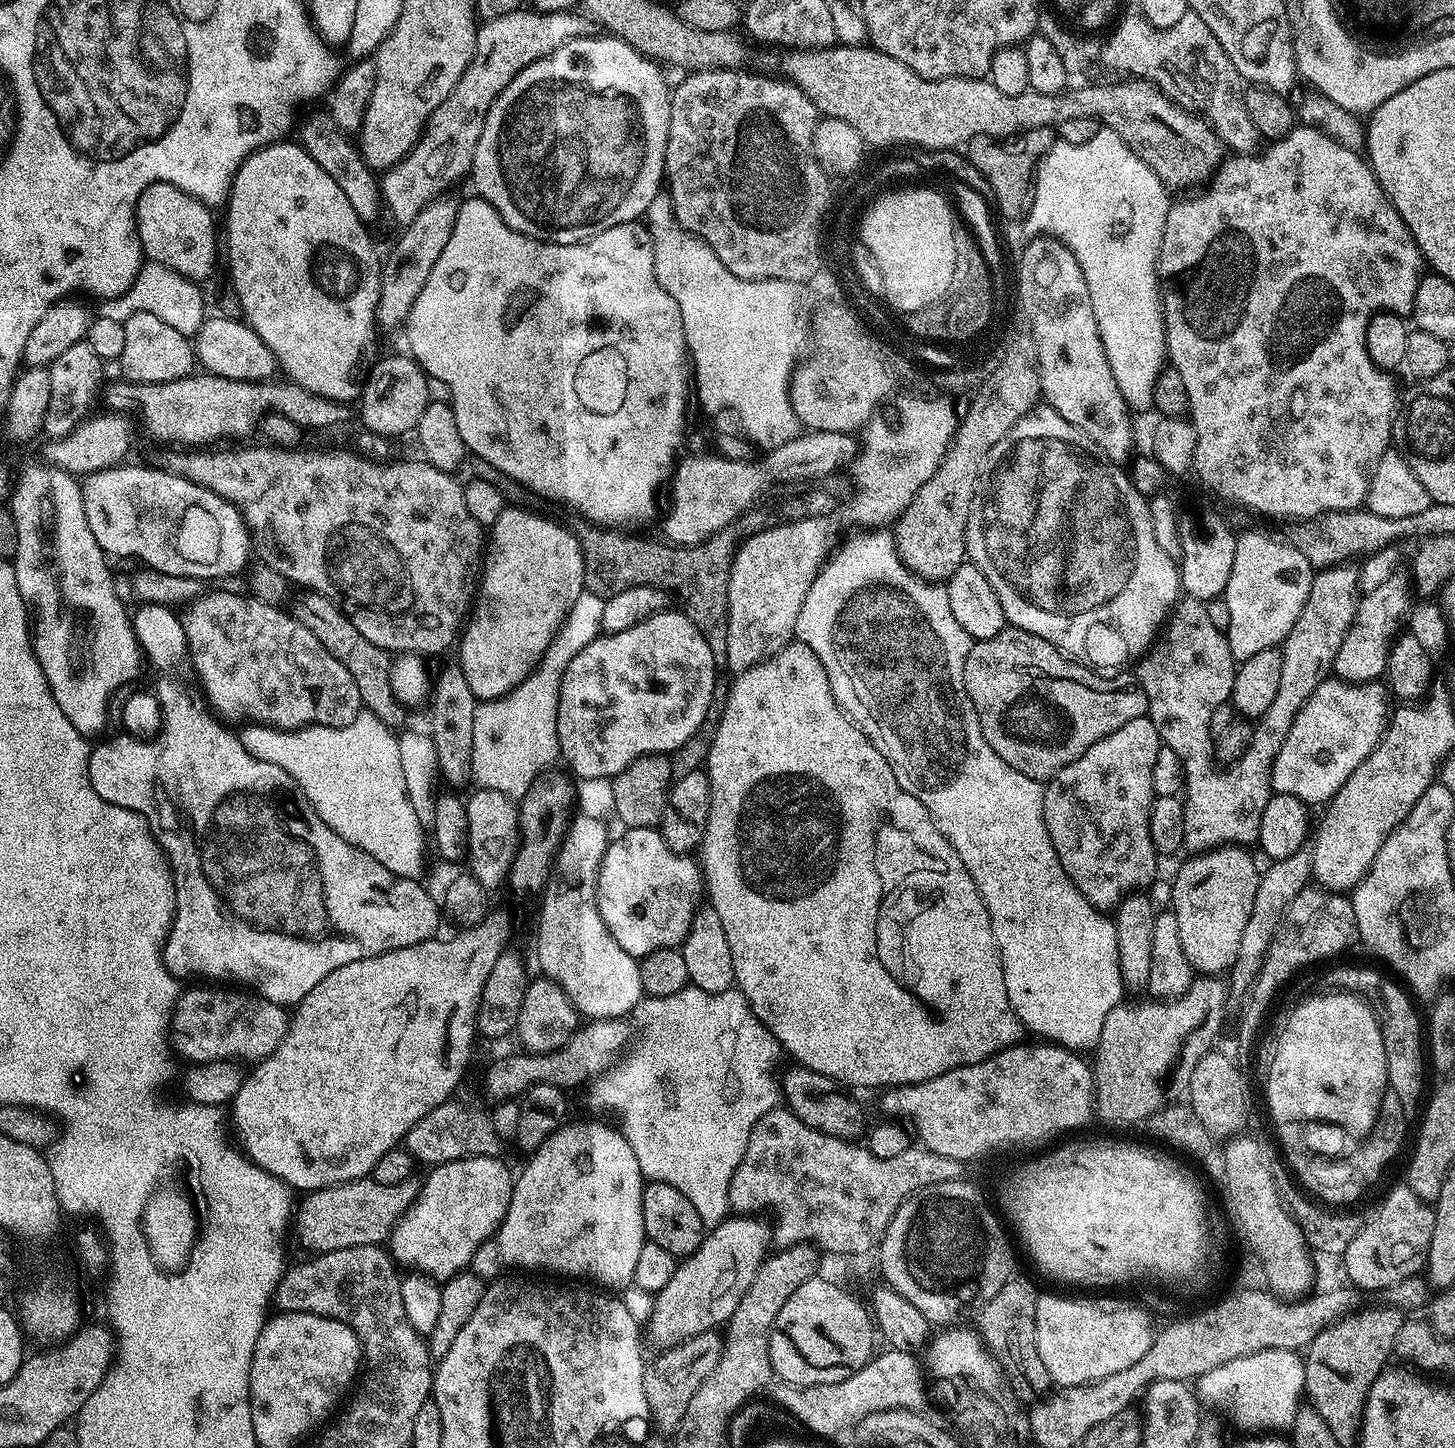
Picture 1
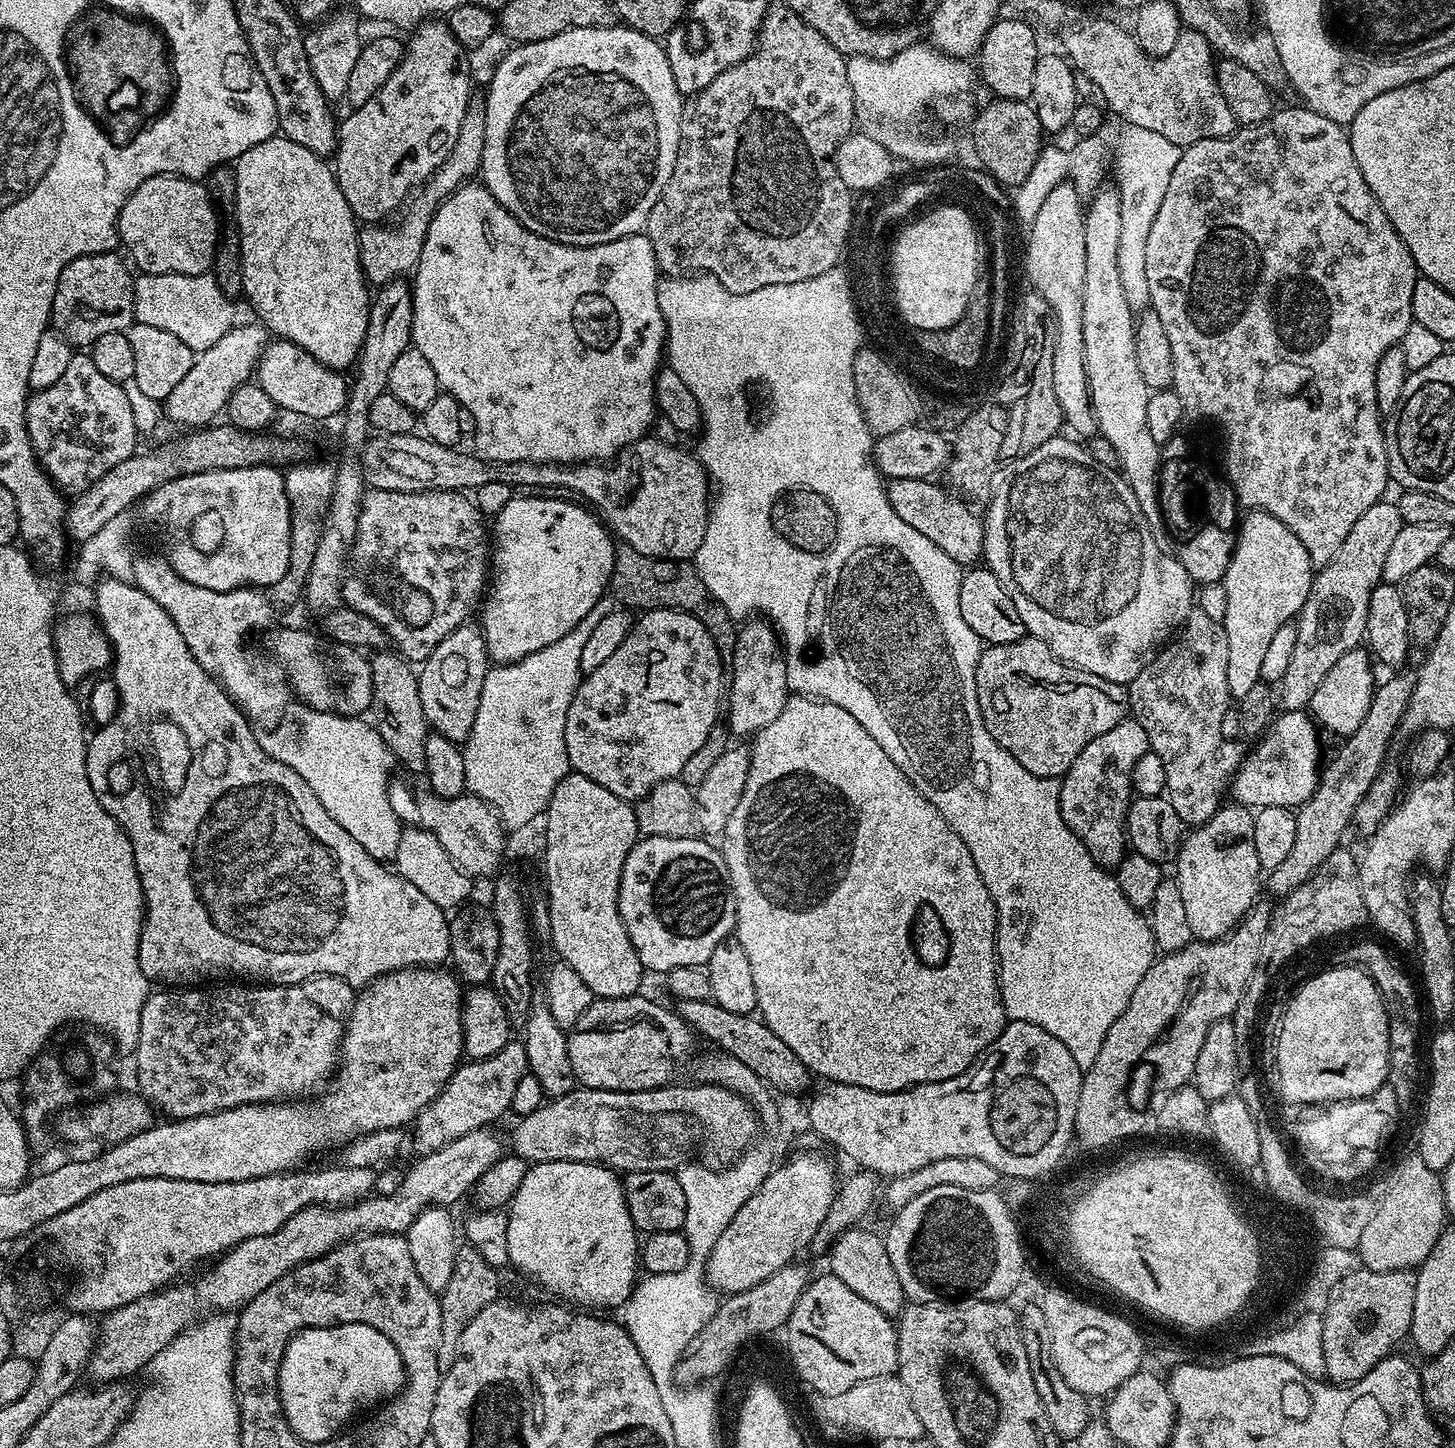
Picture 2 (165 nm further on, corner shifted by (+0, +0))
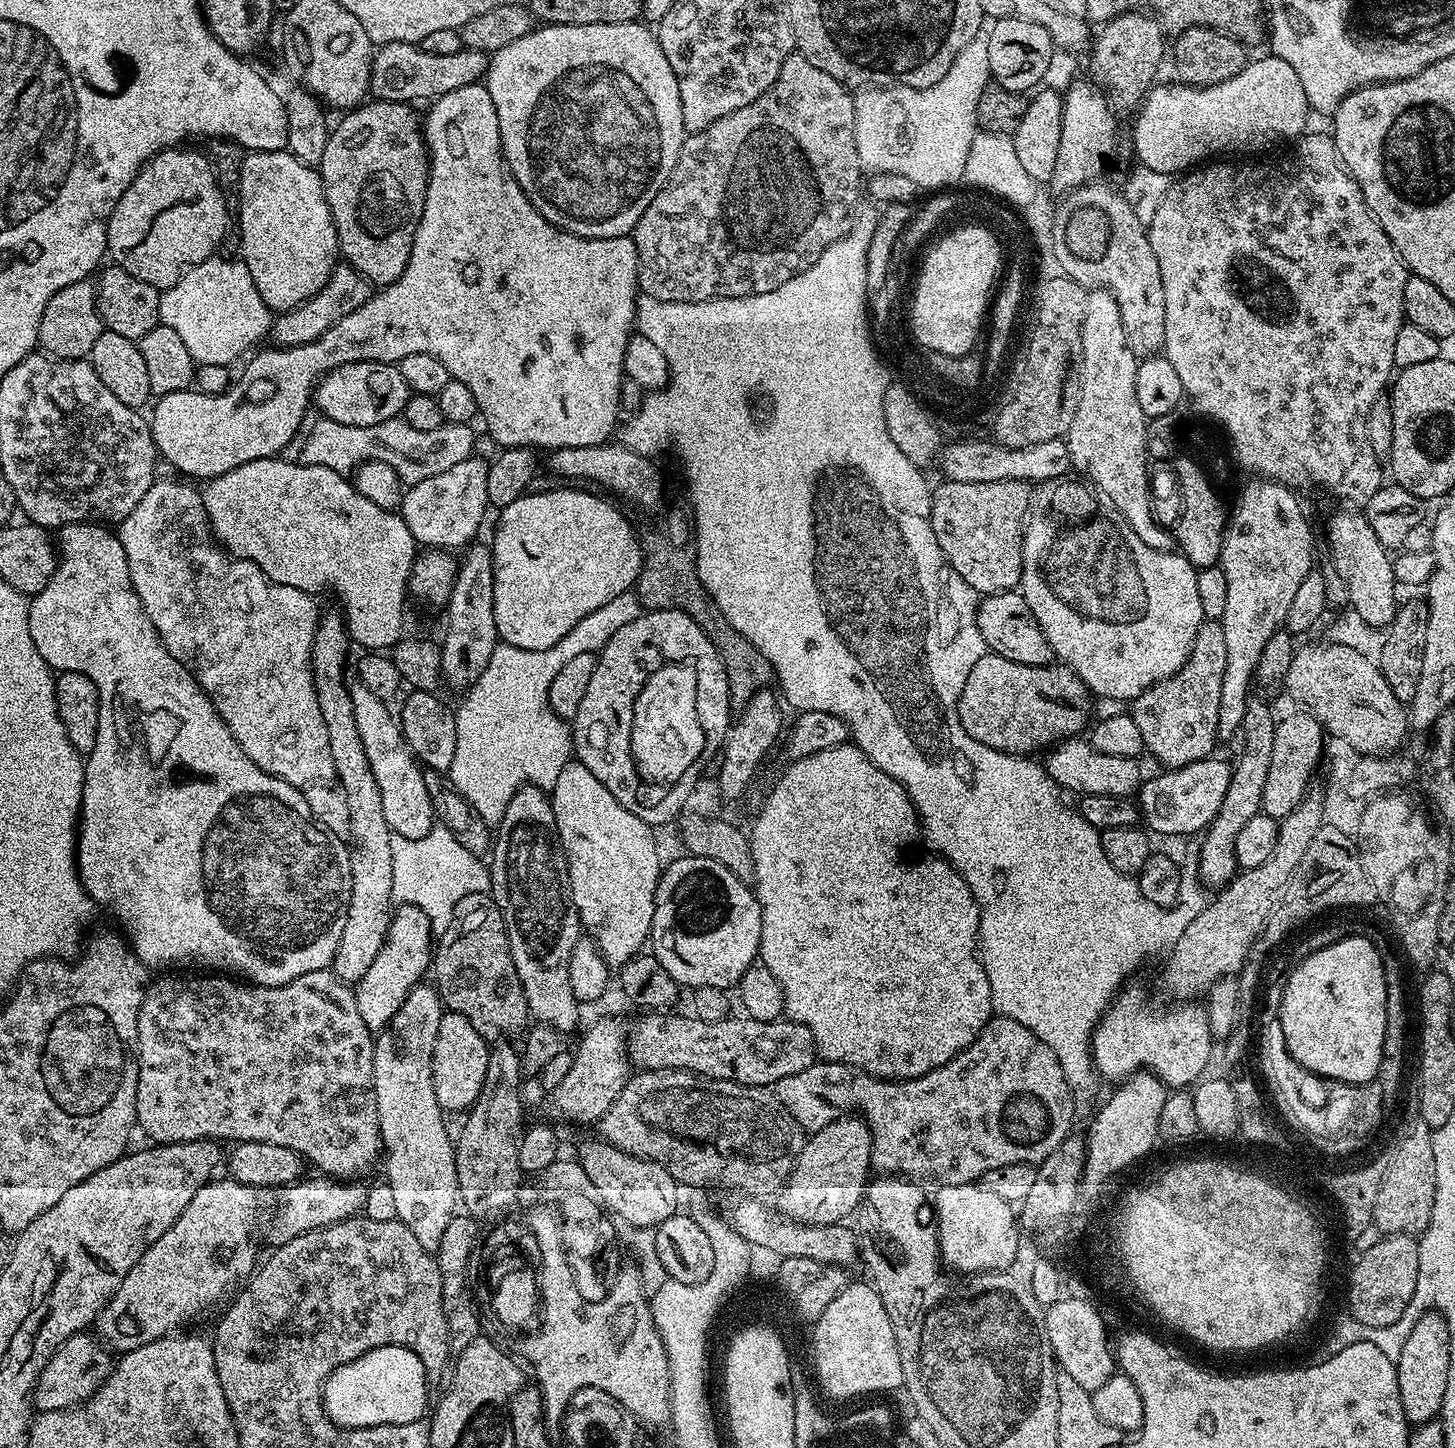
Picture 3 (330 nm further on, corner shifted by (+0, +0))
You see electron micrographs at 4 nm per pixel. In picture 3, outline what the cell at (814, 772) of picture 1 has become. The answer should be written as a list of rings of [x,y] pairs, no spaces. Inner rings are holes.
[[[845,742],[832,749],[793,760],[768,792],[756,821],[750,828],[754,858],[754,891],[760,903],[762,934],[759,963],[778,978],[784,991],[784,1016],[806,1026],[816,1043],[821,1061],[848,1064],[881,1080],[913,1080],[946,1062],[976,1041],[976,1035],[994,1015],[990,978],[986,978],[980,960],[980,907],[957,868],[943,856],[920,856],[916,860],[916,843],[922,840],[922,825],[916,807],[906,791],[890,774],[882,771],[855,742]]]

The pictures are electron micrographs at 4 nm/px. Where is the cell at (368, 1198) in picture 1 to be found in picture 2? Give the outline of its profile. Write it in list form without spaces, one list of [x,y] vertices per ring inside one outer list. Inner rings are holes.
[[[491,1127],[470,1130],[470,1134],[462,1134],[462,1138],[454,1138],[444,1148],[436,1152],[429,1152],[419,1157],[420,1161],[404,1172],[404,1181],[402,1186],[394,1194],[382,1196],[373,1194],[364,1197],[357,1204],[348,1204],[344,1208],[326,1208],[322,1204],[315,1204],[309,1208],[298,1210],[290,1222],[286,1222],[274,1232],[274,1234],[262,1234],[258,1238],[246,1238],[242,1243],[234,1248],[229,1248],[227,1252],[219,1257],[216,1263],[213,1263],[205,1276],[197,1278],[193,1284],[180,1284],[165,1287],[163,1290],[150,1295],[138,1298],[121,1308],[115,1308],[114,1311],[107,1313],[103,1317],[102,1323],[98,1328],[98,1339],[96,1348],[88,1360],[86,1369],[87,1375],[93,1376],[93,1381],[100,1384],[111,1384],[113,1382],[124,1382],[135,1372],[143,1373],[148,1364],[166,1346],[178,1338],[187,1328],[193,1327],[195,1316],[199,1318],[207,1317],[209,1314],[232,1314],[244,1307],[257,1296],[266,1290],[266,1286],[274,1286],[278,1278],[290,1274],[298,1266],[302,1266],[311,1260],[317,1260],[324,1256],[330,1250],[334,1250],[340,1244],[347,1244],[349,1240],[355,1240],[362,1236],[372,1236],[375,1232],[385,1232],[391,1236],[407,1233],[408,1227],[422,1214],[422,1210],[433,1206],[452,1206],[455,1200],[460,1200],[464,1195],[471,1193],[475,1189],[477,1182],[506,1155],[506,1144],[500,1141],[500,1136]]]

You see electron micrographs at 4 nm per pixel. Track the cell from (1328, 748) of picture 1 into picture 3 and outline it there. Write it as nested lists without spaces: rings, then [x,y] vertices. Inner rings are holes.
[[[1216,759],[1199,760],[1190,762],[1190,766],[1164,770],[1161,776],[1153,780],[1145,779],[1141,783],[1138,793],[1140,815],[1143,823],[1157,837],[1192,836],[1208,828],[1222,806],[1222,798],[1226,798],[1226,790],[1234,771],[1229,761],[1227,764],[1224,760]]]

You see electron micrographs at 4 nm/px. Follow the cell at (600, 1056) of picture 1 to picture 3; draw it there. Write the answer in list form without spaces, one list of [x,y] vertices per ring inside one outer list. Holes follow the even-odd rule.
[[[652,1010],[647,1014],[641,1015],[644,1016],[640,1021],[637,1022],[636,1025],[631,1025],[630,1031],[626,1036],[626,1051],[628,1054],[628,1059],[630,1061],[631,1067],[636,1070],[643,1070],[645,1072],[661,1072],[662,1070],[674,1070],[675,1072],[691,1072],[703,1079],[706,1080],[733,1080],[736,1084],[751,1084],[753,1086],[774,1086],[779,1080],[782,1078],[790,1078],[790,1074],[802,1074],[802,1070],[806,1070],[811,1064],[817,1063],[818,1053],[816,1051],[816,1043],[814,1042],[814,1038],[810,1034],[810,1030],[806,1030],[806,1026],[802,1026],[801,1024],[796,1024],[793,1020],[789,1020],[787,1018],[781,1018],[779,1020],[771,1020],[770,1022],[758,1022],[757,1020],[749,1020],[747,1018],[741,1018],[741,1020],[736,1020],[737,1018],[729,1018],[726,1020],[719,1020],[718,1022],[706,1022],[705,1020],[696,1019],[695,1015],[688,1014],[688,1016],[668,1016],[672,1014],[665,1014],[660,1010]]]

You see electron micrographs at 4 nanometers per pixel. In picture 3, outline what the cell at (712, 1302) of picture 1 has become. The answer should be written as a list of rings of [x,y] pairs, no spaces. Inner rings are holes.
[[[846,1114],[842,1119],[830,1122],[830,1126],[822,1126],[822,1130],[811,1133],[805,1139],[796,1165],[778,1193],[779,1215],[795,1220],[797,1224],[838,1224],[847,1221],[864,1199],[871,1168],[872,1131],[863,1118]]]

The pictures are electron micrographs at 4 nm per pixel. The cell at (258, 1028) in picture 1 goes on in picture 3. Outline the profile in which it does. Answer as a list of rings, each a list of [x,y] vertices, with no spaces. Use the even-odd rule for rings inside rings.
[[[323,968],[322,970],[314,970],[302,974],[302,978],[294,978],[289,984],[279,984],[273,988],[268,988],[265,984],[253,984],[251,982],[241,982],[236,978],[229,978],[224,974],[204,974],[199,980],[196,976],[188,976],[192,974],[164,974],[161,980],[153,979],[149,983],[146,994],[142,998],[142,1010],[138,1010],[138,1050],[136,1057],[138,1058],[138,1098],[136,1099],[136,1122],[139,1131],[144,1131],[149,1136],[149,1141],[161,1144],[185,1144],[191,1140],[215,1140],[217,1142],[225,1142],[224,1140],[232,1140],[231,1142],[270,1142],[270,1146],[286,1146],[286,1150],[294,1150],[300,1156],[303,1156],[309,1165],[312,1164],[317,1168],[317,1173],[323,1174],[328,1178],[339,1178],[345,1182],[351,1181],[359,1172],[364,1172],[372,1163],[377,1160],[382,1152],[380,1142],[380,1119],[378,1118],[378,1110],[376,1109],[376,1099],[374,1098],[374,1058],[372,1057],[372,1045],[374,1043],[374,1033],[366,1026],[366,1022],[362,1022],[362,1014],[360,1013],[360,1004],[356,1001],[356,993],[344,981],[337,978],[336,973]]]

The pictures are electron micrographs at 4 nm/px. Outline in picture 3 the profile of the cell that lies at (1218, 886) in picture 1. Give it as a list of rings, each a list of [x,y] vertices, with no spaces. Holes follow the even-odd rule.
[[[1264,698],[1249,699],[1246,706],[1245,749],[1234,760],[1234,771],[1230,778],[1230,786],[1226,790],[1226,798],[1222,798],[1222,806],[1203,837],[1204,849],[1198,855],[1198,875],[1209,889],[1219,890],[1231,882],[1237,875],[1238,865],[1234,854],[1234,842],[1242,826],[1250,822],[1250,818],[1261,815],[1262,794],[1266,786],[1266,774],[1270,770],[1270,754],[1274,754],[1274,730],[1277,721],[1272,720],[1272,712],[1268,709],[1269,701]]]

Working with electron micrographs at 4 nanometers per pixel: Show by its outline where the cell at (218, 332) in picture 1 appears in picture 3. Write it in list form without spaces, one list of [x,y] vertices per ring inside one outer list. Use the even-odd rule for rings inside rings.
[[[359,360],[327,372],[314,389],[314,404],[324,411],[323,419],[342,422],[342,426],[378,426],[378,422],[397,419],[409,395],[406,378],[395,363]]]

